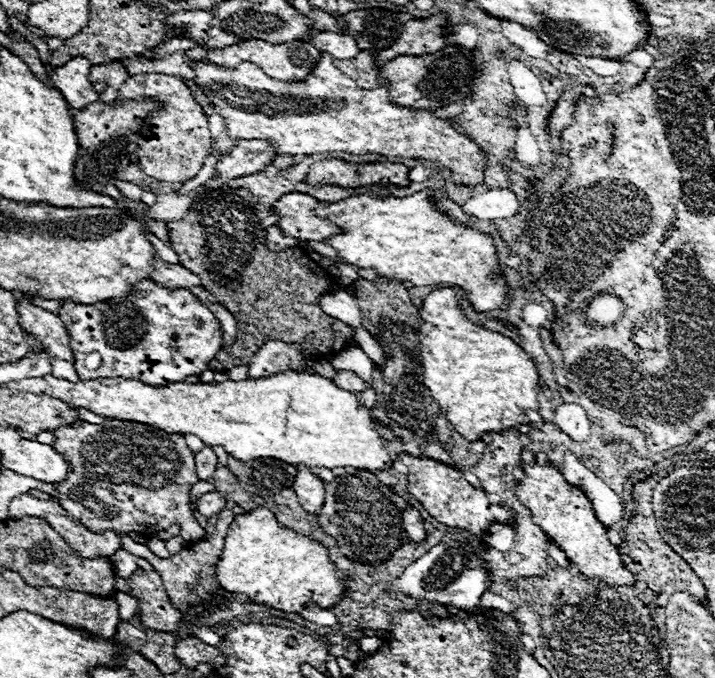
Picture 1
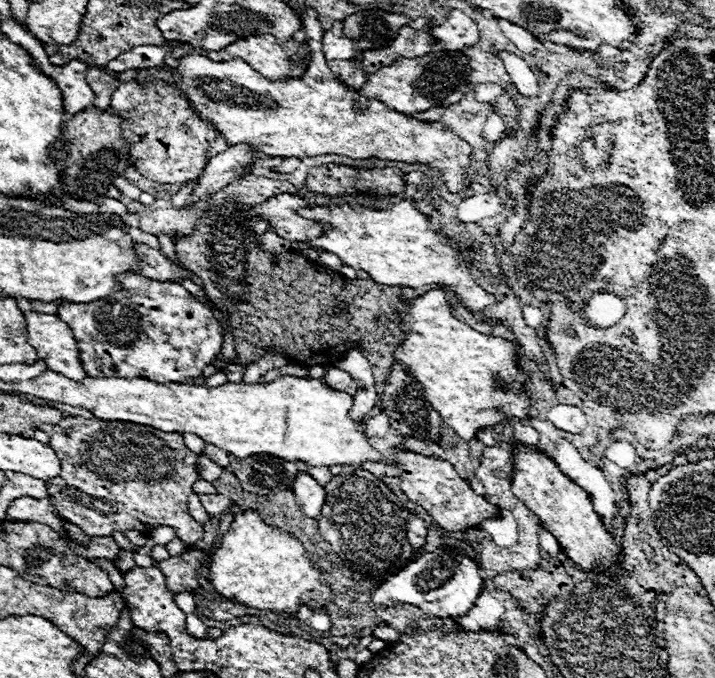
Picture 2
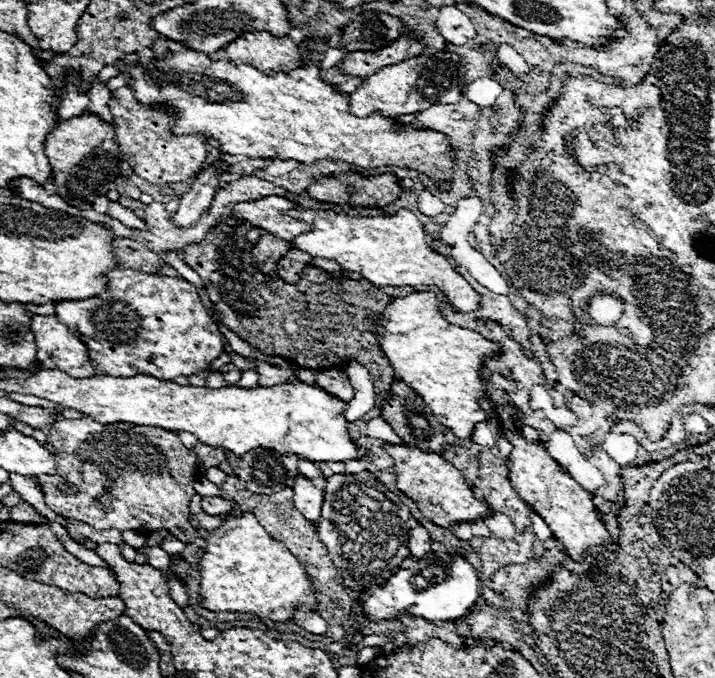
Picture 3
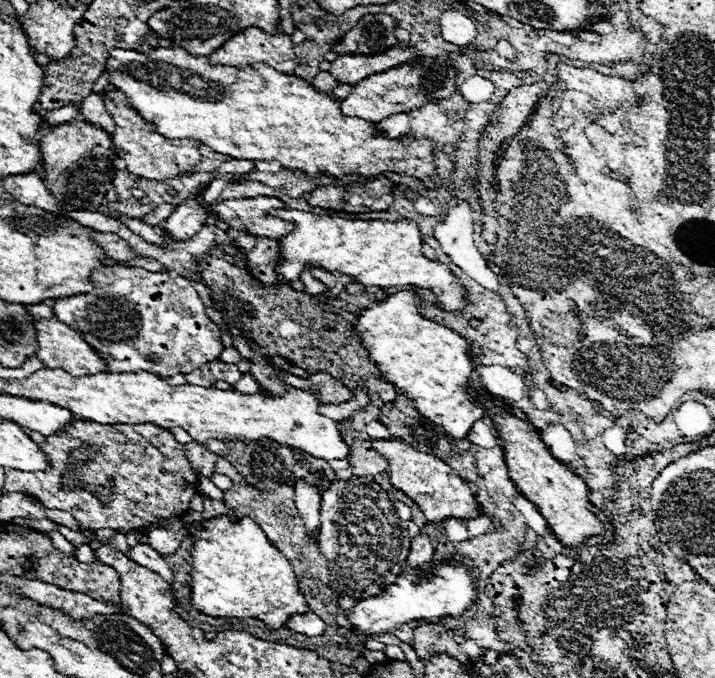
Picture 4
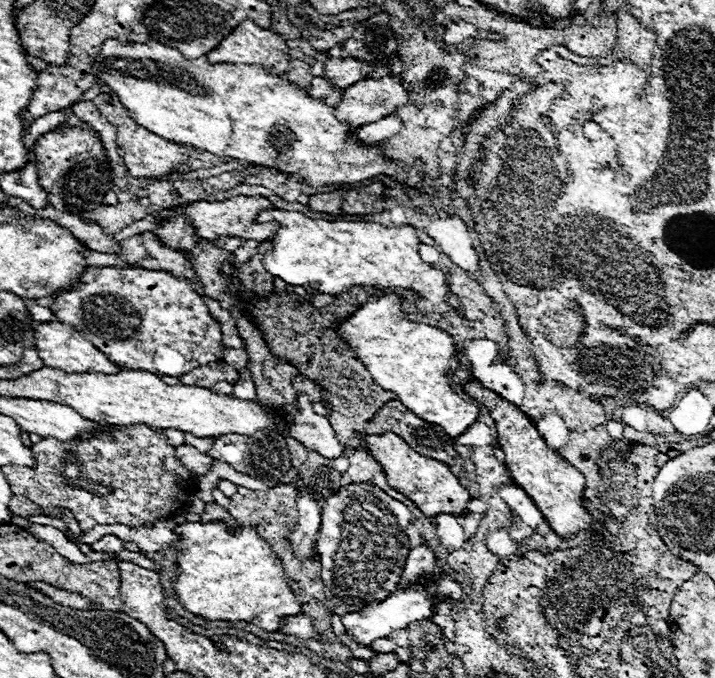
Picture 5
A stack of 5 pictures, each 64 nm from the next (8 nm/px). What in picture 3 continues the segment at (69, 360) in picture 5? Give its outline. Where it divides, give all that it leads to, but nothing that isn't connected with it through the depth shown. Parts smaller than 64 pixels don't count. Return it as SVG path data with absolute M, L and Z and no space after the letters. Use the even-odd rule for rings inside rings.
M32 314L30 328L34 330L36 360L44 368L64 370L74 378L86 378L94 374L86 346L56 316Z

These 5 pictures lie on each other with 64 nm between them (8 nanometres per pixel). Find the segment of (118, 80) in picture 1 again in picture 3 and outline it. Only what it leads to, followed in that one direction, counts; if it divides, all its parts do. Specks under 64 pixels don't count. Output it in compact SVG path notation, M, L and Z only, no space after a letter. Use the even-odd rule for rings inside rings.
M94 78L92 86L90 86L90 108L88 108L88 112L98 114L104 120L112 122L112 116L108 110L108 96L110 96L110 90L106 88L106 84L102 84L102 82L98 82L98 78Z

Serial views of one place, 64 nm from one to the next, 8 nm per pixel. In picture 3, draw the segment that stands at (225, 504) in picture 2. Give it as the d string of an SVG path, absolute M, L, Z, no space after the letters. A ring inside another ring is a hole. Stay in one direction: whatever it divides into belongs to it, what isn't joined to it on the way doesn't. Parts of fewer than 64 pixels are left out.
M202 496L202 510L210 516L232 512L234 502L226 502L222 496Z

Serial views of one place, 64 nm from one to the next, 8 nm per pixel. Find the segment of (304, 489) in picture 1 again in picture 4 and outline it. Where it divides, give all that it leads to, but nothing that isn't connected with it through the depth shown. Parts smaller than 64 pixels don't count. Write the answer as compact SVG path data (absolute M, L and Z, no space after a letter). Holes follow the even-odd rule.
M298 480L294 484L294 502L302 520L306 522L306 528L310 532L316 532L320 526L320 502L322 502L318 488L310 486L306 480Z

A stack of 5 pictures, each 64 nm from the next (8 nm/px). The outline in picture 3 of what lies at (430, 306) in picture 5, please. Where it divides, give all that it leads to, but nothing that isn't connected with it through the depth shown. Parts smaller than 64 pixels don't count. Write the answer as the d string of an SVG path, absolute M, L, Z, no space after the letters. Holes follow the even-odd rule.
M400 208L388 216L348 216L332 210L288 210L292 218L312 226L310 232L292 240L292 246L312 256L336 258L344 270L362 272L364 280L374 286L438 286L440 292L460 312L472 312L480 306L482 296L460 276L448 258L434 250L434 240L426 234L414 212Z

